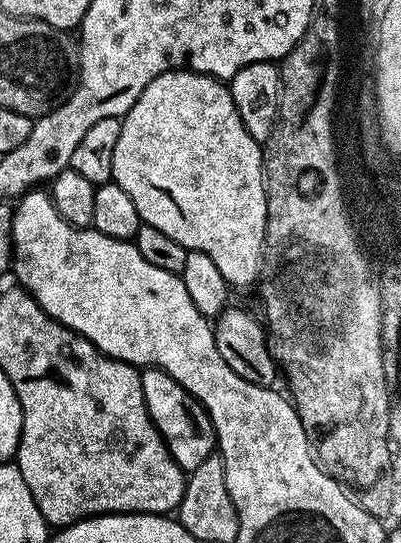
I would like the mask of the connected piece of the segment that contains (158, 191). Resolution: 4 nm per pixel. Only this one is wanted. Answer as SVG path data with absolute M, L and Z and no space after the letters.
M167 69L156 75L148 87L132 103L132 107L121 118L120 139L116 139L116 151L112 151L112 181L113 184L124 187L136 211L140 215L143 225L156 227L156 231L164 231L171 239L176 239L187 251L203 253L216 263L220 275L224 275L227 286L246 289L258 280L258 271L262 267L262 244L266 234L266 179L264 176L264 149L259 141L252 139L236 111L236 103L230 94L229 84L223 83L217 77L209 77L203 73L194 73L191 69Z

